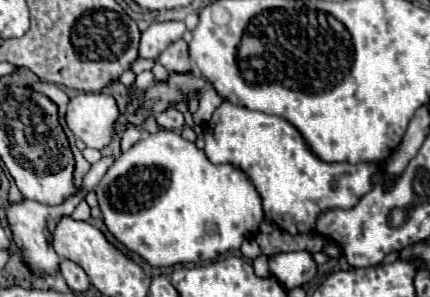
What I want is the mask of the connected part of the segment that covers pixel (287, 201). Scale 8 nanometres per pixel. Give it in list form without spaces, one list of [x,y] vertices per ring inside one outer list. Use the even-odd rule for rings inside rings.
[[[224,101],[214,111],[212,119],[204,125],[204,139],[206,157],[212,163],[234,163],[236,167],[240,167],[256,185],[264,203],[266,217],[274,221],[280,229],[290,231],[292,235],[312,233],[318,211],[326,211],[326,207],[352,207],[358,201],[358,195],[370,191],[370,175],[376,171],[374,163],[324,163],[312,153],[300,131],[286,119],[260,111],[250,111],[230,101]]]

